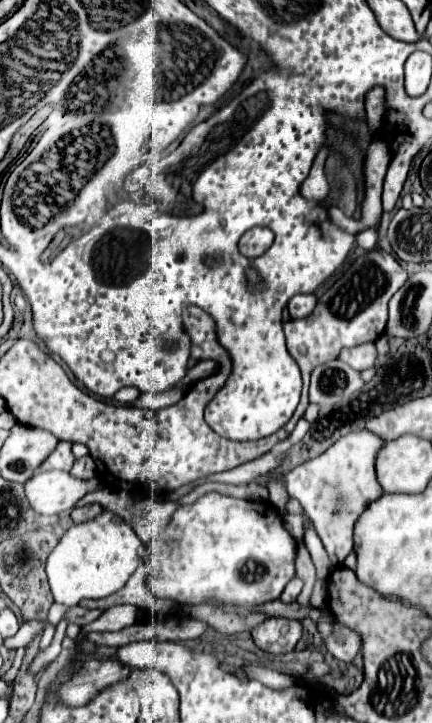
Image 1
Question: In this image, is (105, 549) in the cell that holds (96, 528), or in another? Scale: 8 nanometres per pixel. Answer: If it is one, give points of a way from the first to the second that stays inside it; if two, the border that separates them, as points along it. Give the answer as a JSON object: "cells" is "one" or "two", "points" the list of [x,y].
{"cells":"one","points":[[102,539]]}

